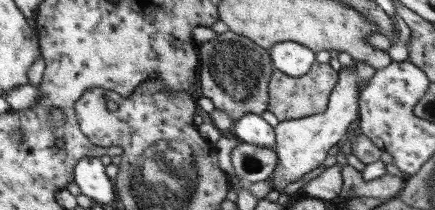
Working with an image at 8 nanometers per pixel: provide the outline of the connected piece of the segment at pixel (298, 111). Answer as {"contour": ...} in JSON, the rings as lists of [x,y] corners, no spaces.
{"contour":[[[314,62],[308,70],[308,74],[300,76],[300,78],[292,78],[282,74],[280,70],[272,72],[270,84],[268,84],[268,112],[272,112],[278,122],[284,120],[300,120],[306,116],[318,116],[328,108],[328,98],[334,90],[334,86],[338,84],[338,74],[328,66],[328,64],[318,64]]]}

